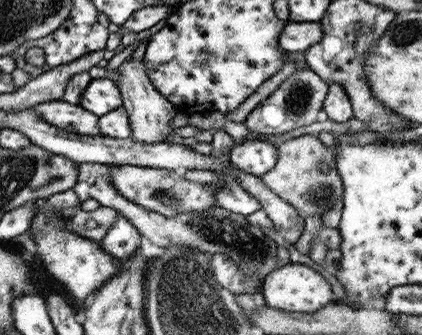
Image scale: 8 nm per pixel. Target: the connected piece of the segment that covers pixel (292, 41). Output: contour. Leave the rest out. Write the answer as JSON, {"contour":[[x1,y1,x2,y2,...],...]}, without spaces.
{"contour":[[287,22,287,26,280,34,280,47,285,52,306,52,312,45,322,39,319,22]]}

